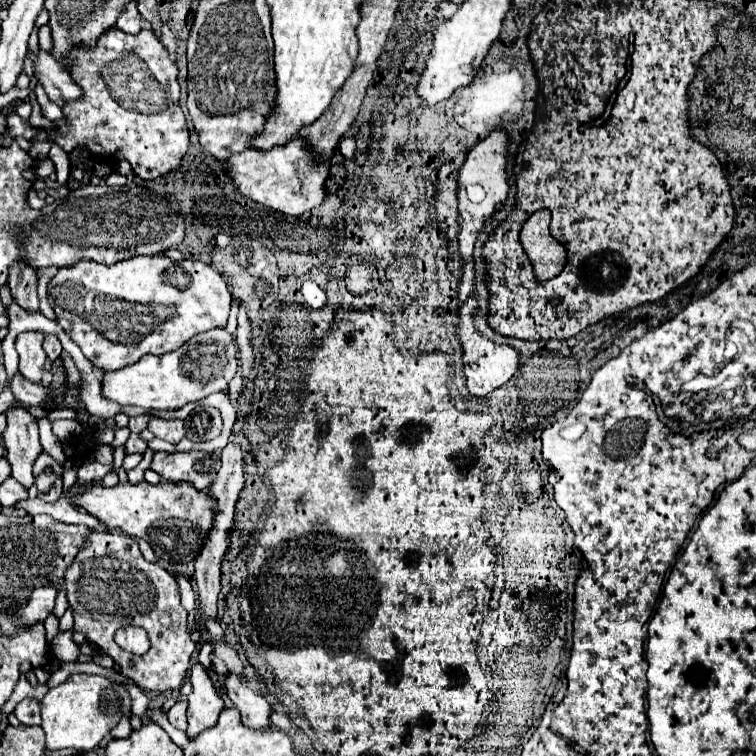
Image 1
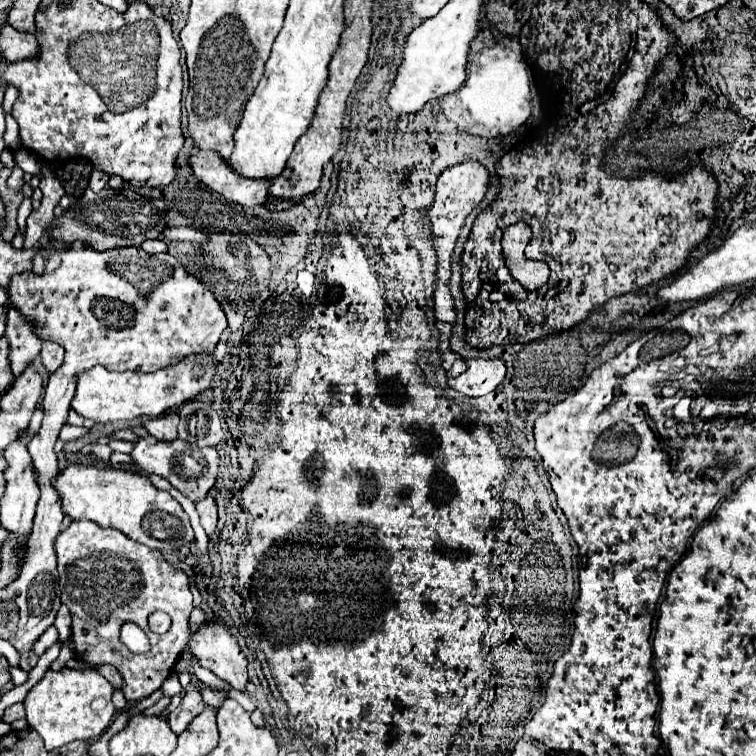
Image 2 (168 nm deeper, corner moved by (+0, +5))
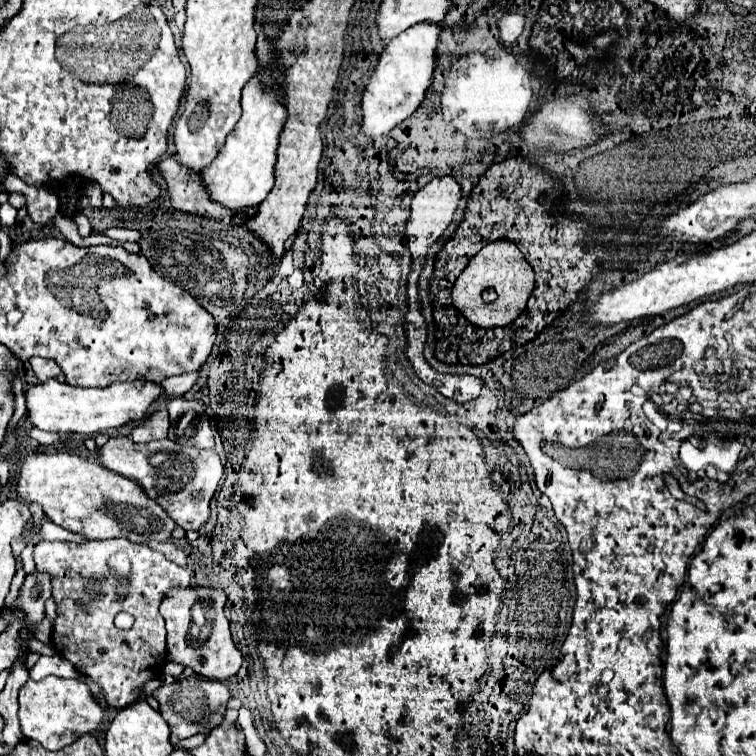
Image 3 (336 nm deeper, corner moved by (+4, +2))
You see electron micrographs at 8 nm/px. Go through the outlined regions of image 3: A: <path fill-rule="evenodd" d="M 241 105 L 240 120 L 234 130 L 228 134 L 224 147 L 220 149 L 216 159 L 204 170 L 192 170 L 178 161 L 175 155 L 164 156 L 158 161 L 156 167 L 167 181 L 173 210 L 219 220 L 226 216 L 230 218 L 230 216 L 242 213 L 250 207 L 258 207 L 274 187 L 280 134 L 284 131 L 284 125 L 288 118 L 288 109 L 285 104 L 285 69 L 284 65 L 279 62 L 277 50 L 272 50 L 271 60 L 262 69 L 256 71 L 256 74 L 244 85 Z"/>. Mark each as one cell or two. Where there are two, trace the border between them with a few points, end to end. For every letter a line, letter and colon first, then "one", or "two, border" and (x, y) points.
A: two, border (201, 171), (200, 175), (207, 185), (208, 194), (213, 199), (237, 212)

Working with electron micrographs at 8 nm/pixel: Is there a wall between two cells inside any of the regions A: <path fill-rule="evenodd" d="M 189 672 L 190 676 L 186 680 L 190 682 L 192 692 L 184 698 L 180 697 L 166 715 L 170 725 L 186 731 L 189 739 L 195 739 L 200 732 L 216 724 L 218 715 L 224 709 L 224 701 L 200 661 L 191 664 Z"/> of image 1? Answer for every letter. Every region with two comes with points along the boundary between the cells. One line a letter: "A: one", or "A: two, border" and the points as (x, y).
A: two, border (184, 698), (186, 702), (186, 730)

